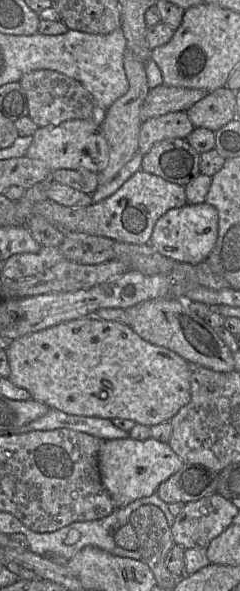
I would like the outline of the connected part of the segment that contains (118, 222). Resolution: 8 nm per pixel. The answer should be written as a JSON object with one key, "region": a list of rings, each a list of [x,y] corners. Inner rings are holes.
{"region":[[[141,169],[134,173],[113,195],[104,200],[86,206],[68,207],[47,198],[33,206],[32,215],[44,217],[64,232],[82,232],[119,242],[149,244],[157,220],[169,209],[179,208],[186,204],[184,186]]]}

